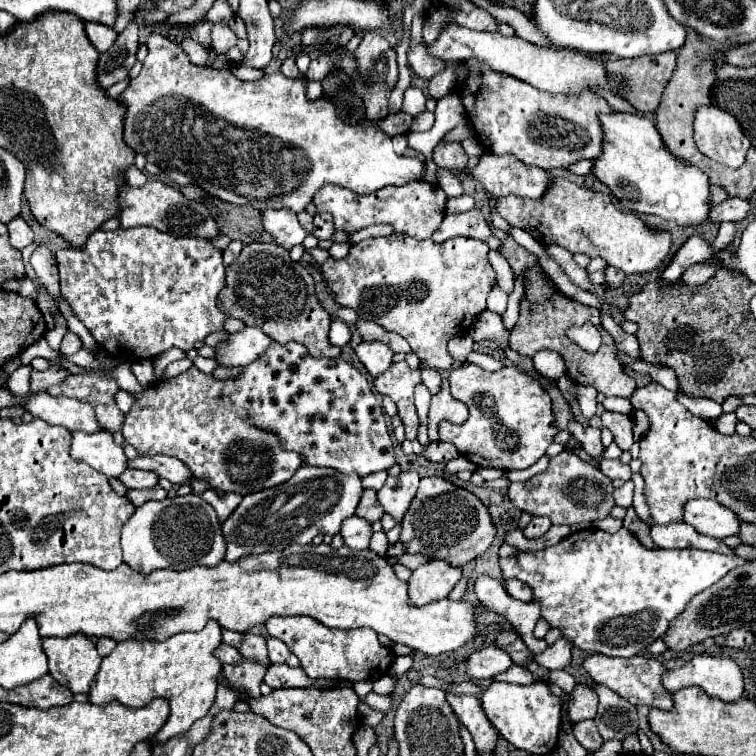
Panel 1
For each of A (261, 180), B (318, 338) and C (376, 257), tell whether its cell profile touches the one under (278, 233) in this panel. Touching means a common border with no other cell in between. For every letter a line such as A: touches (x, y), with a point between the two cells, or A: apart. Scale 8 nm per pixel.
A: touches (280, 208)
B: touches (279, 246)
C: apart

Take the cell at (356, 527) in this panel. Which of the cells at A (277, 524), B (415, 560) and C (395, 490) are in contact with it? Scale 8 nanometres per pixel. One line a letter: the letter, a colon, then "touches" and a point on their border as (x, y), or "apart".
A: touches (343, 520)
B: apart
C: apart

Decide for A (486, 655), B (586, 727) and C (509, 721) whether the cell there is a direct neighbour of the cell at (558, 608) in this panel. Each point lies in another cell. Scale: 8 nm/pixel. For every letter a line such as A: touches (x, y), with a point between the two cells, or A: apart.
A: apart
B: apart
C: apart

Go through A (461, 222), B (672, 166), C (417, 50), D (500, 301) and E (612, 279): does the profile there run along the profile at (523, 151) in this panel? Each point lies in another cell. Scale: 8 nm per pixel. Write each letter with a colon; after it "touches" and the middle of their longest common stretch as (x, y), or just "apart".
A: apart
B: touches (601, 131)
C: touches (438, 72)
D: apart
E: apart

